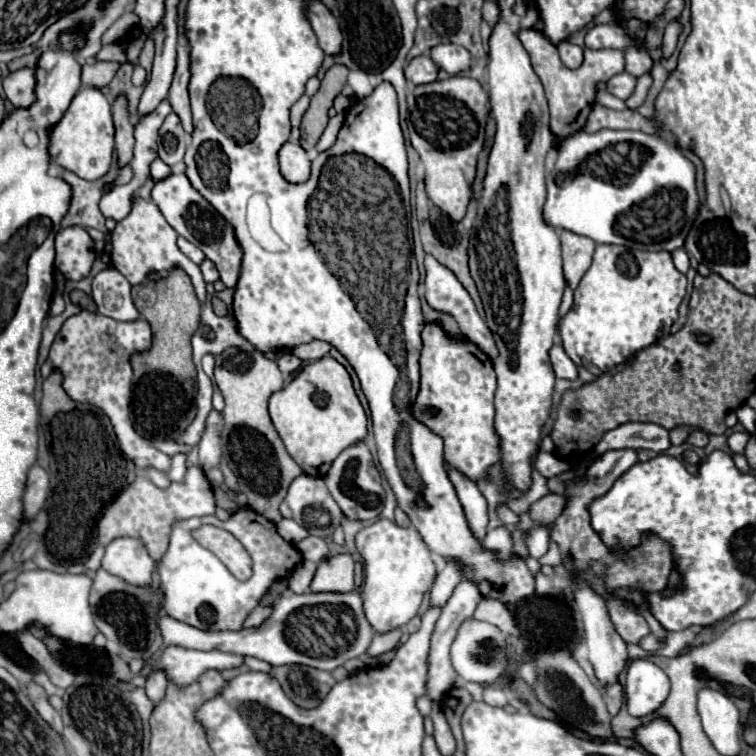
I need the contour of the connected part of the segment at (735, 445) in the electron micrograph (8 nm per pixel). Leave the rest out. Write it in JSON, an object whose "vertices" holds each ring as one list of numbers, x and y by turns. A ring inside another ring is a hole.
{"vertices":[[734,432,734,434,730,436,730,450,742,454,746,442,748,442,748,432]]}

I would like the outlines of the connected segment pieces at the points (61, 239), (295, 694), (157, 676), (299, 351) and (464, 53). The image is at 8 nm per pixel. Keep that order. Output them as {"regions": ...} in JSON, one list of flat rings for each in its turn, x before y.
{"regions":[[[70,226,56,234,56,268,66,280,82,280,96,260,94,240,82,226]],[[274,666,270,674,280,682,284,694,300,708,316,708,336,684,330,672,310,666]],[[152,672,152,674,146,678,144,690,146,690,148,698,150,698,154,704,160,704,160,700,164,698,166,686,168,686,168,680,166,680,166,676,164,676,162,672]],[[312,340,312,342,306,342,306,344,300,344,292,350,294,356,298,356,300,360,304,362,312,362,312,360,320,360,328,354,330,350,330,344,328,342,322,342,322,340]],[[440,44,432,48,430,58,452,76,466,72,472,66,472,54,460,44]]]}

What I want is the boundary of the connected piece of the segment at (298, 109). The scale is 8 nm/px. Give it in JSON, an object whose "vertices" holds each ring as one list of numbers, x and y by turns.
{"vertices":[[306,94,292,106,292,110,290,110,290,120,292,120,292,126,294,126,294,128,300,126,300,120,302,120,302,116,304,116,304,112,308,110,308,106,310,106,310,98,308,98]]}

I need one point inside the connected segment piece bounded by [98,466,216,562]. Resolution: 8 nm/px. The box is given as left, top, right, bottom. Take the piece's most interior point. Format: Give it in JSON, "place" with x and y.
{"place":[142,511]}

